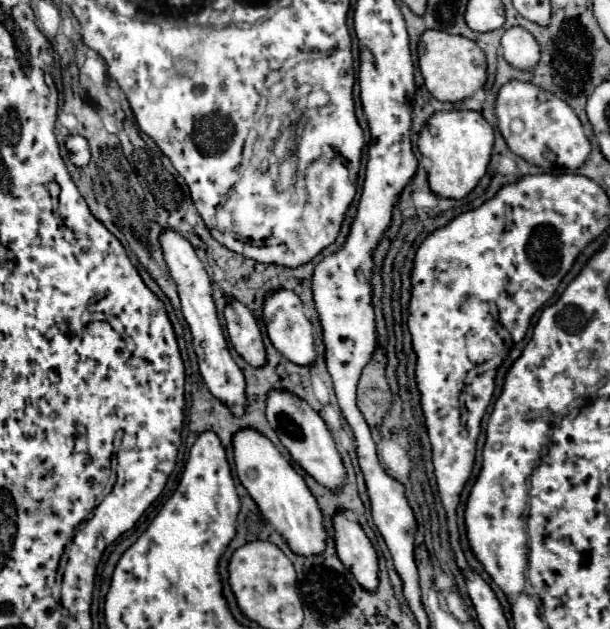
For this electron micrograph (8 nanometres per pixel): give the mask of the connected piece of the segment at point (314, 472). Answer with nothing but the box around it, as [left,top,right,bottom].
[266,389,346,491]

